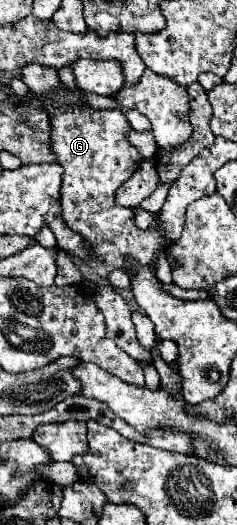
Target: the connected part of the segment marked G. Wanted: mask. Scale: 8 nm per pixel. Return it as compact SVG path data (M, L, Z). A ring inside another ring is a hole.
M24 65L20 79L32 93L36 93L50 117L50 149L56 163L64 167L60 203L66 225L84 235L94 255L102 257L116 269L124 267L124 255L136 257L142 265L154 267L156 251L166 249L168 239L162 235L160 227L140 231L134 223L134 211L118 207L114 201L116 189L132 176L142 161L136 147L132 147L126 139L132 129L126 117L120 111L94 111L86 105L68 105L68 101L64 101L56 69ZM50 91L56 91L54 97Z

